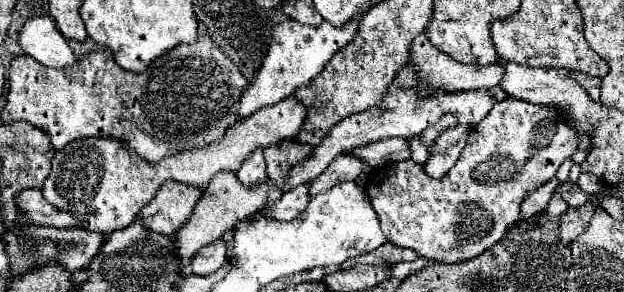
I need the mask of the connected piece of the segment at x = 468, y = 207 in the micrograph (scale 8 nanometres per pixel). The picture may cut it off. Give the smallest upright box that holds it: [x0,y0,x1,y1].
[366,96,580,263]

